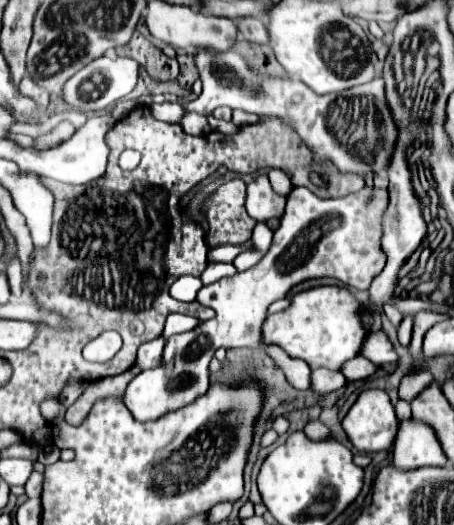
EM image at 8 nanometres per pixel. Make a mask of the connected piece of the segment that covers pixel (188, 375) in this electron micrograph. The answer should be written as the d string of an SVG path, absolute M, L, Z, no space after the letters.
M262 172L258 174L250 184L248 184L248 196L246 196L246 210L248 215L257 222L266 223L272 218L280 218L280 228L274 232L272 244L268 248L268 252L262 256L262 260L258 264L254 264L252 268L248 268L246 272L234 274L230 278L222 278L210 286L204 286L196 300L204 306L210 306L216 310L216 318L202 322L198 328L194 328L192 332L184 332L184 334L174 334L166 340L166 348L164 348L164 358L162 358L162 366L154 368L154 370L144 370L140 372L126 390L124 396L124 404L128 410L132 410L132 416L140 422L148 422L148 420L158 420L168 412L174 412L178 408L188 406L190 402L194 402L198 396L202 396L208 390L208 364L214 356L214 352L224 346L224 348L254 348L254 350L264 350L276 364L278 368L284 372L284 376L288 378L288 382L298 388L298 390L310 390L310 368L304 360L298 358L290 358L280 346L276 344L266 344L262 342L262 324L266 320L268 314L268 306L280 298L284 298L290 288L294 288L296 284L304 282L304 280L312 280L312 278L336 278L342 284L356 288L356 290L366 290L372 282L374 276L378 276L386 264L386 252L382 250L380 238L382 238L382 218L384 212L388 208L388 190L384 188L370 188L364 186L360 192L348 194L344 198L334 198L334 200L322 200L318 196L314 196L308 188L294 188L290 192L288 202L286 197L276 194L268 180L268 174Z

